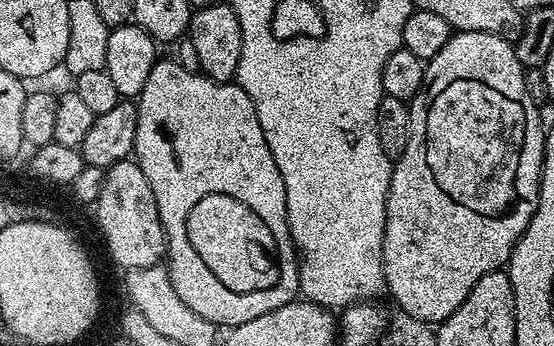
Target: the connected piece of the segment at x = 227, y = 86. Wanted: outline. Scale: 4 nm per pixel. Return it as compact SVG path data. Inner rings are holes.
M159 59L144 83L144 91L136 99L136 139L134 140L133 160L137 161L140 171L152 187L154 209L158 213L158 223L164 238L164 268L170 274L170 282L184 307L200 319L208 319L216 327L233 327L252 320L254 313L266 305L254 305L258 309L238 309L242 299L228 299L228 305L212 305L208 272L204 279L204 268L200 277L190 277L190 269L176 261L176 241L186 249L189 243L185 221L192 207L209 193L242 198L248 208L258 213L263 221L278 221L278 237L274 240L276 251L284 251L284 269L288 273L288 255L292 255L292 265L300 264L299 254L295 251L290 237L290 224L286 221L286 192L280 167L272 159L268 139L260 127L256 107L248 99L245 91L236 83L213 81L201 72L184 71L177 59Z

